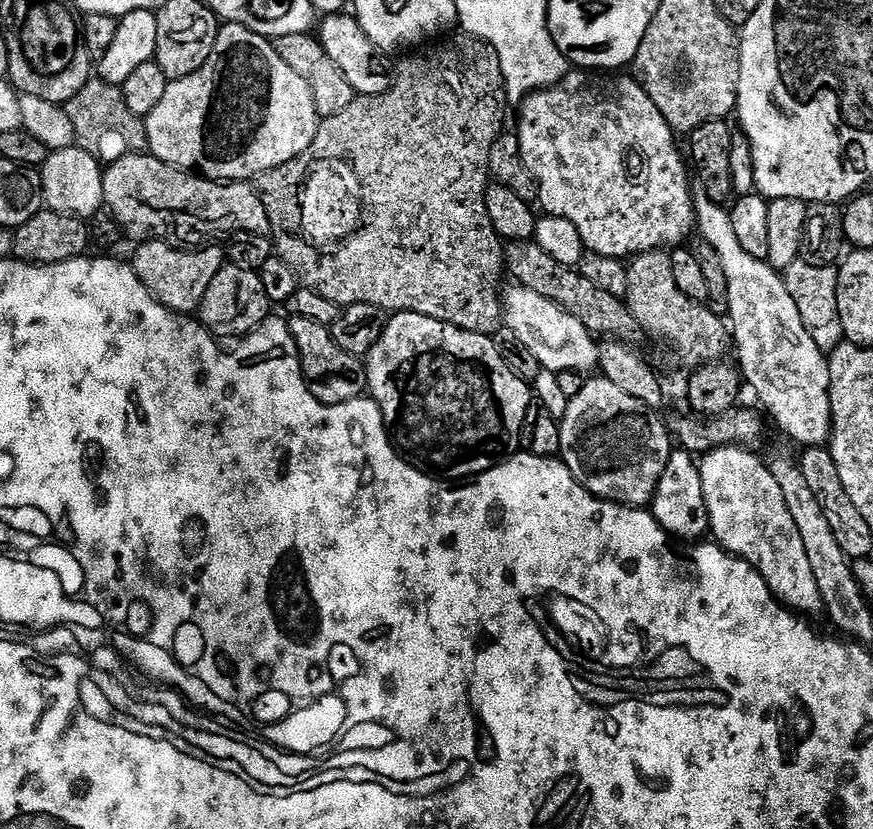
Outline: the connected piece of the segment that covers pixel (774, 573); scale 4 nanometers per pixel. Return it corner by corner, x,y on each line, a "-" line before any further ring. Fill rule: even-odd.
742,447
715,448
699,461
711,535
725,552
731,552
739,560
754,566
754,570
762,574
768,589
785,608
808,618
813,618
819,612
821,615
825,611
824,599
818,590
818,578
814,578
806,546
802,543
802,534
798,534
798,526
794,526
790,506
786,506
786,498
782,498
782,486
778,486
771,467
763,464
754,453

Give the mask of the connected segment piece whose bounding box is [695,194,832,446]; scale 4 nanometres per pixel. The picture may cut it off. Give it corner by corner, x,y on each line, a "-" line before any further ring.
703,194
695,197
696,228
698,235
714,246
715,253
722,262
726,274
729,291
729,310
727,319
730,321
730,336
734,341
734,356
738,361
739,371
746,381
747,387
756,391
758,399
764,403
763,411
776,419
776,424
792,440
804,446
824,446
829,443
832,434
832,403
830,402
830,370
828,356
806,330
802,322
802,314
798,314
798,306
794,298
790,298
790,290
784,285
783,275
768,265
767,260
750,258
746,250
738,243
734,235
734,226
729,209
723,204
710,202

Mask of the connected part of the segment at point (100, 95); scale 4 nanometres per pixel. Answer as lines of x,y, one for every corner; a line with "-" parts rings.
93,78
63,107
74,126
75,147
86,150
86,154
99,160
101,165
113,164
123,156
148,152
148,129
145,121
126,106
123,87

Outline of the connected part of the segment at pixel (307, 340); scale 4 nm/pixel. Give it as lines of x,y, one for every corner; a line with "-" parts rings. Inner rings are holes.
293,316
288,320
288,329
300,355
304,380
308,384
310,394
314,394
320,404
341,404
359,400
365,395
365,361
342,350
332,337
331,327
320,325
311,318

